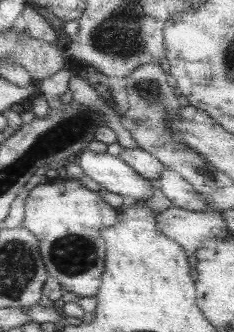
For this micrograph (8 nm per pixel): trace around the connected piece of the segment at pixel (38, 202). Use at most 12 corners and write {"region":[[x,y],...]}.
{"region":[[77,179],[30,190],[48,274],[95,296],[117,208]]}

